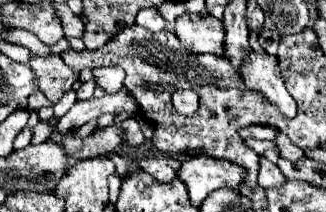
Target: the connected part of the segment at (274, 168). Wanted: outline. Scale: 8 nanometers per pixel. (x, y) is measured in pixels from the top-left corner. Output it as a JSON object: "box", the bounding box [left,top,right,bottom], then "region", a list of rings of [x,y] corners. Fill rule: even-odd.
{"box":[258,157,286,189],"region":[[[266,157],[260,159],[260,171],[258,171],[258,185],[262,189],[268,189],[268,187],[274,187],[274,185],[280,185],[284,183],[286,177],[280,173],[278,165],[270,163]]]}

